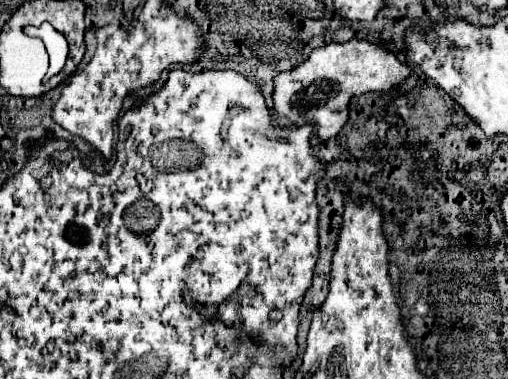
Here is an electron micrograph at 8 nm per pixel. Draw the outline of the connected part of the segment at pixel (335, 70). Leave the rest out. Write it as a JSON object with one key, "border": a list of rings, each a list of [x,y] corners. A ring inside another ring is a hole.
{"border":[[[350,40],[350,42],[344,42],[344,44],[326,44],[318,50],[314,50],[310,54],[310,58],[306,62],[302,62],[298,68],[290,70],[290,72],[282,72],[276,76],[274,84],[274,114],[276,116],[284,116],[284,118],[292,118],[292,124],[294,126],[302,126],[302,124],[316,124],[316,130],[318,130],[318,138],[324,142],[324,140],[330,140],[334,138],[342,126],[348,122],[348,112],[350,112],[350,100],[354,96],[362,96],[366,92],[376,92],[376,94],[382,94],[382,96],[398,96],[400,94],[400,84],[410,76],[410,66],[400,62],[390,50],[378,46],[378,44],[372,44],[368,40]]]}

